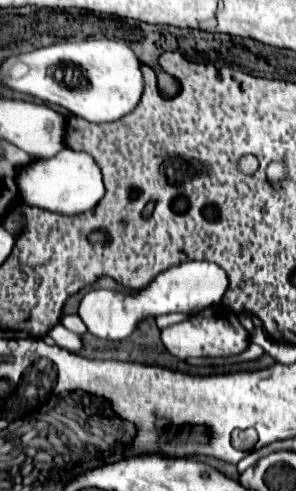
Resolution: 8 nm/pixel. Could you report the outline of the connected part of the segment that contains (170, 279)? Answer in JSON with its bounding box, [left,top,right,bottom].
[80,261,228,341]

